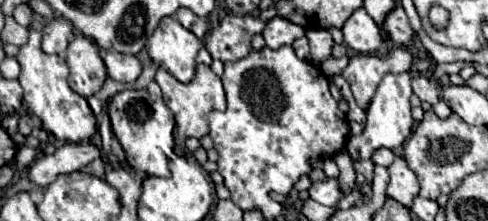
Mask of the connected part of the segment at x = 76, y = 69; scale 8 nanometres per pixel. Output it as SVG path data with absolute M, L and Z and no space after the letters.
M76 34L68 44L66 62L70 66L70 88L74 92L88 98L102 88L106 66L98 54L98 46L90 38Z

